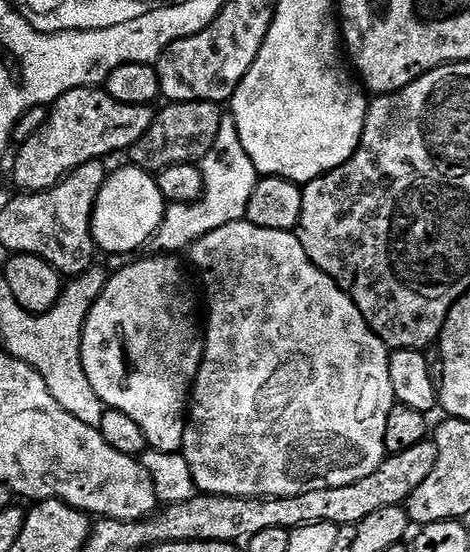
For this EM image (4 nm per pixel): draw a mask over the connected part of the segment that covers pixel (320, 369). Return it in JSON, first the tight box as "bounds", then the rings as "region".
{"bounds":[180,221,395,499],"region":[[[247,221],[223,225],[223,229],[215,229],[215,233],[207,233],[207,237],[192,243],[187,258],[197,266],[201,283],[205,286],[205,299],[209,302],[209,324],[206,322],[203,327],[205,354],[201,356],[201,367],[193,383],[191,406],[187,411],[185,436],[180,449],[198,492],[236,499],[282,499],[315,489],[335,489],[363,481],[363,477],[371,477],[371,473],[375,473],[387,457],[387,413],[391,413],[395,405],[389,368],[391,351],[367,325],[353,298],[313,264],[296,234],[291,231],[259,229],[259,225],[251,225]]]}

